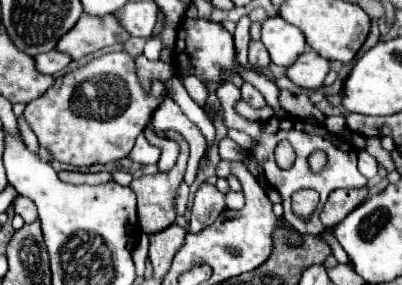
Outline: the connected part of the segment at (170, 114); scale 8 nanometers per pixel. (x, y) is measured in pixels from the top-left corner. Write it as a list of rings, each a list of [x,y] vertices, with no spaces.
[[[164,97],[162,105],[158,105],[158,109],[154,111],[154,125],[160,131],[176,131],[184,139],[188,139],[190,155],[184,182],[188,186],[192,185],[198,173],[198,165],[200,165],[200,163],[197,163],[197,159],[202,153],[206,153],[206,147],[208,147],[202,131],[182,113],[182,109],[170,97]]]

